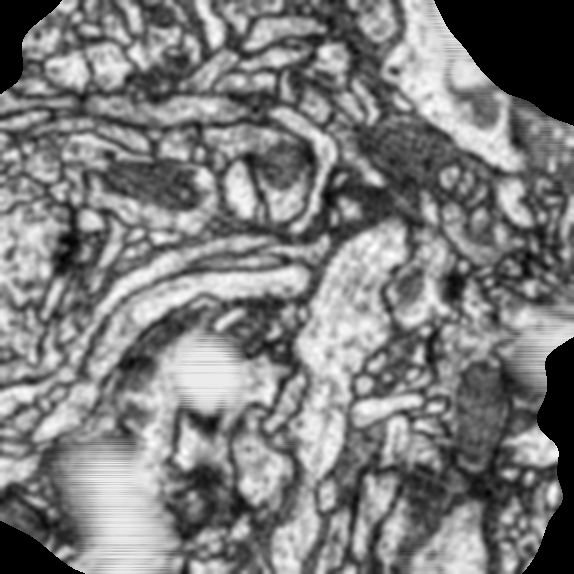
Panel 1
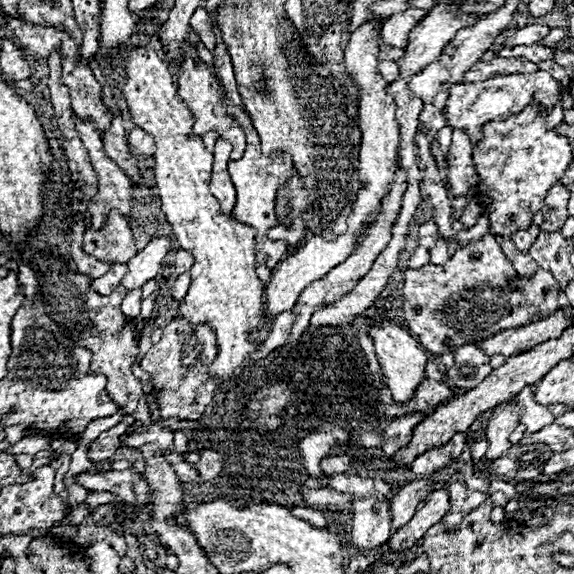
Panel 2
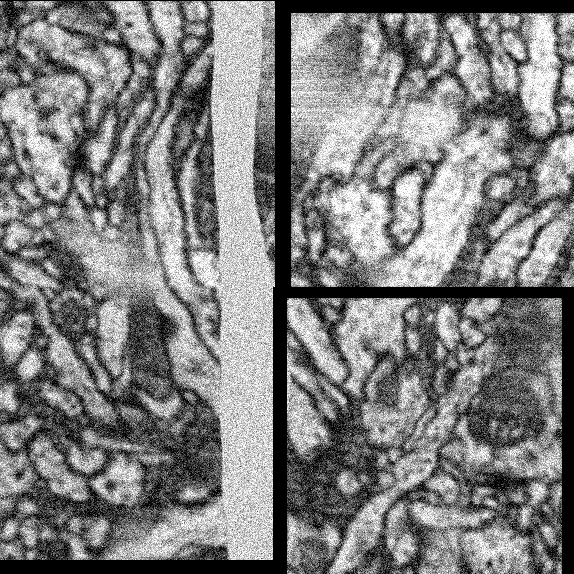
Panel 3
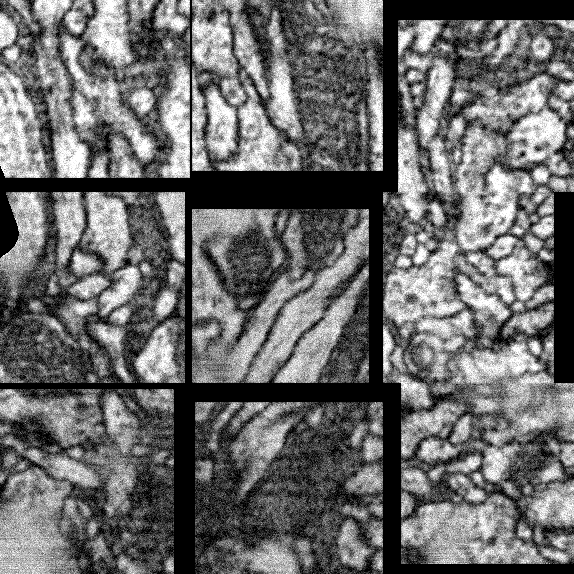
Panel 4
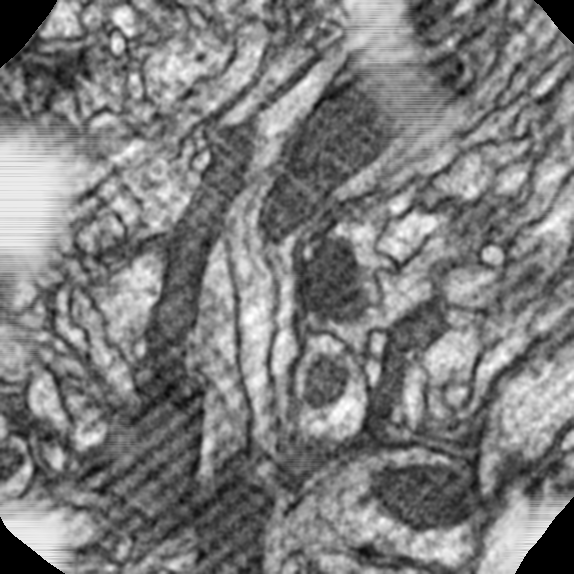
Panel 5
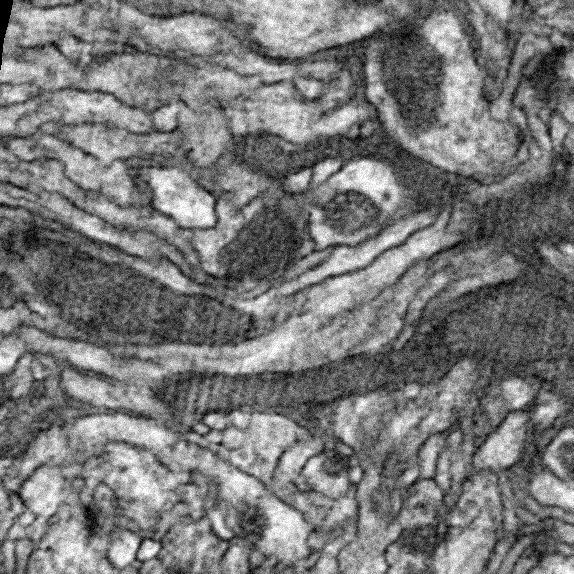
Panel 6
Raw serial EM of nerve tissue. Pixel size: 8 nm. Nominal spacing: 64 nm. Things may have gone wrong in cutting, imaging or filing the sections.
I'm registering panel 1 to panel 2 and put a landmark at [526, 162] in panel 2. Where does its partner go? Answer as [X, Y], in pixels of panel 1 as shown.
[13, 247]

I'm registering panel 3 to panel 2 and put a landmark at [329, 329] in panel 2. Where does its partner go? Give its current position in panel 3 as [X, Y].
[173, 312]

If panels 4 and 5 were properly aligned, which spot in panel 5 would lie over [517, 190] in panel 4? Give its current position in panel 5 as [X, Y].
[203, 41]

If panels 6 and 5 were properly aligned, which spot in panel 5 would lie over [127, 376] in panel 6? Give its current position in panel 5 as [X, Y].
[281, 103]

